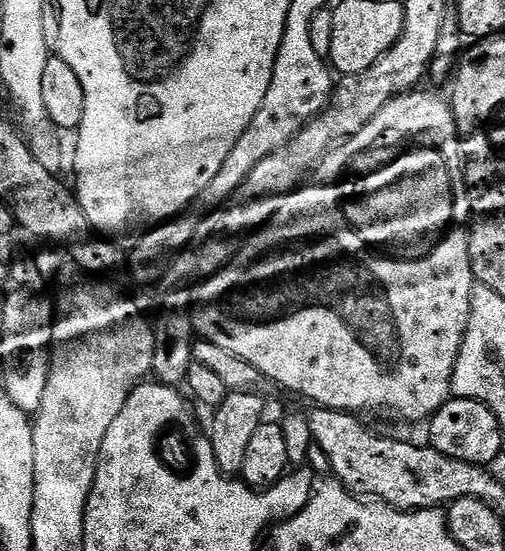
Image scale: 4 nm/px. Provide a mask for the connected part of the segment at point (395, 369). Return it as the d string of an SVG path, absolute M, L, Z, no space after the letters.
M307 183L295 192L287 194L274 217L258 232L246 238L245 244L235 254L235 260L231 264L226 265L214 277L206 278L202 282L204 299L219 301L220 306L201 306L199 314L196 312L193 320L198 336L202 340L217 343L217 347L225 347L225 351L233 351L237 359L245 359L245 363L253 363L253 367L257 367L257 371L261 371L261 375L265 375L268 382L275 384L276 381L281 388L288 389L291 393L300 393L301 396L315 401L311 403L316 406L341 409L356 415L363 415L368 409L371 413L392 413L403 421L426 422L453 396L451 391L453 367L457 367L457 355L465 339L471 314L471 296L476 284L469 263L469 233L466 228L452 228L422 260L388 259L372 251L355 229L348 225L337 204L337 197L335 201L335 193L329 186Z

